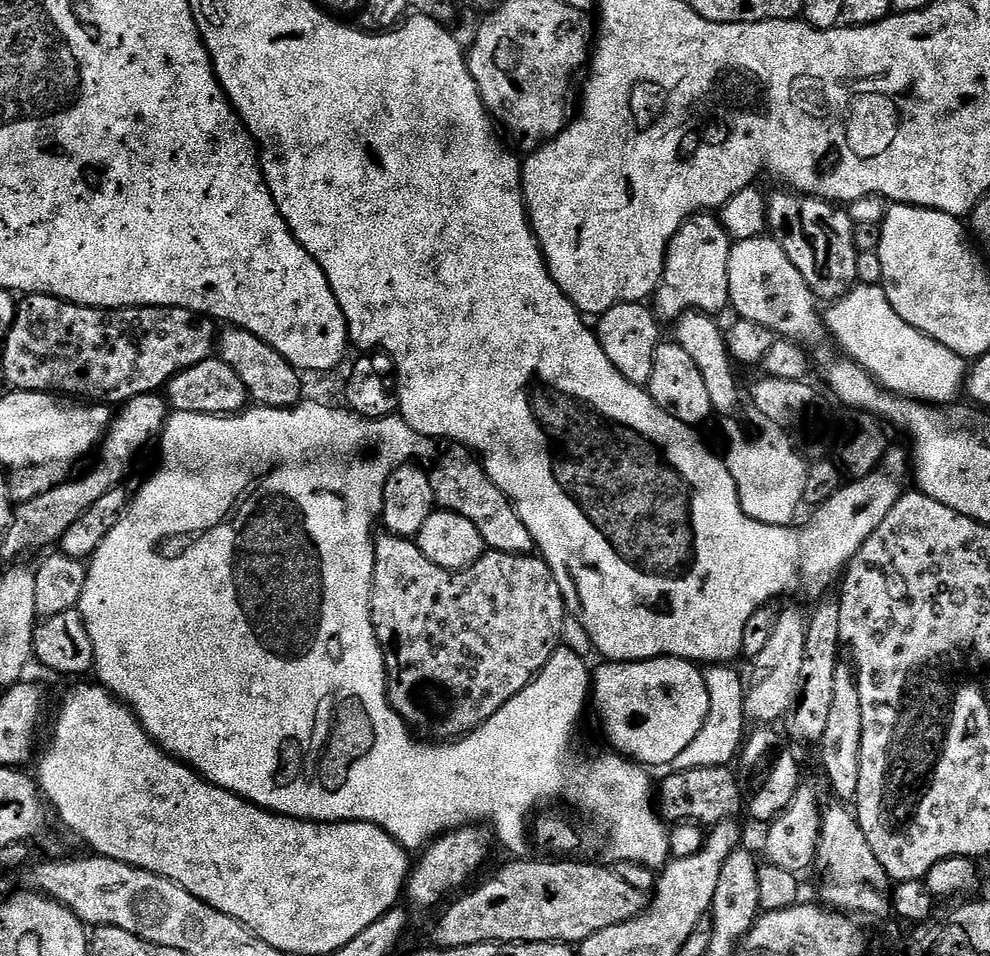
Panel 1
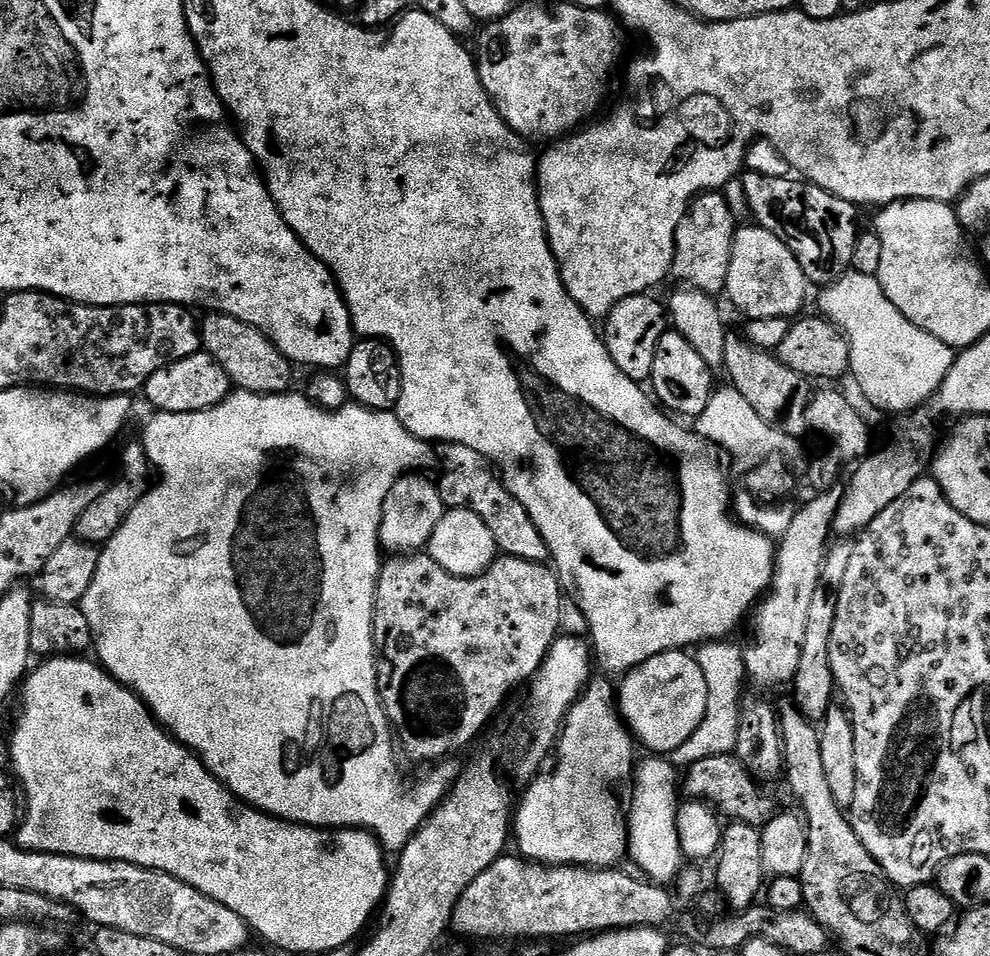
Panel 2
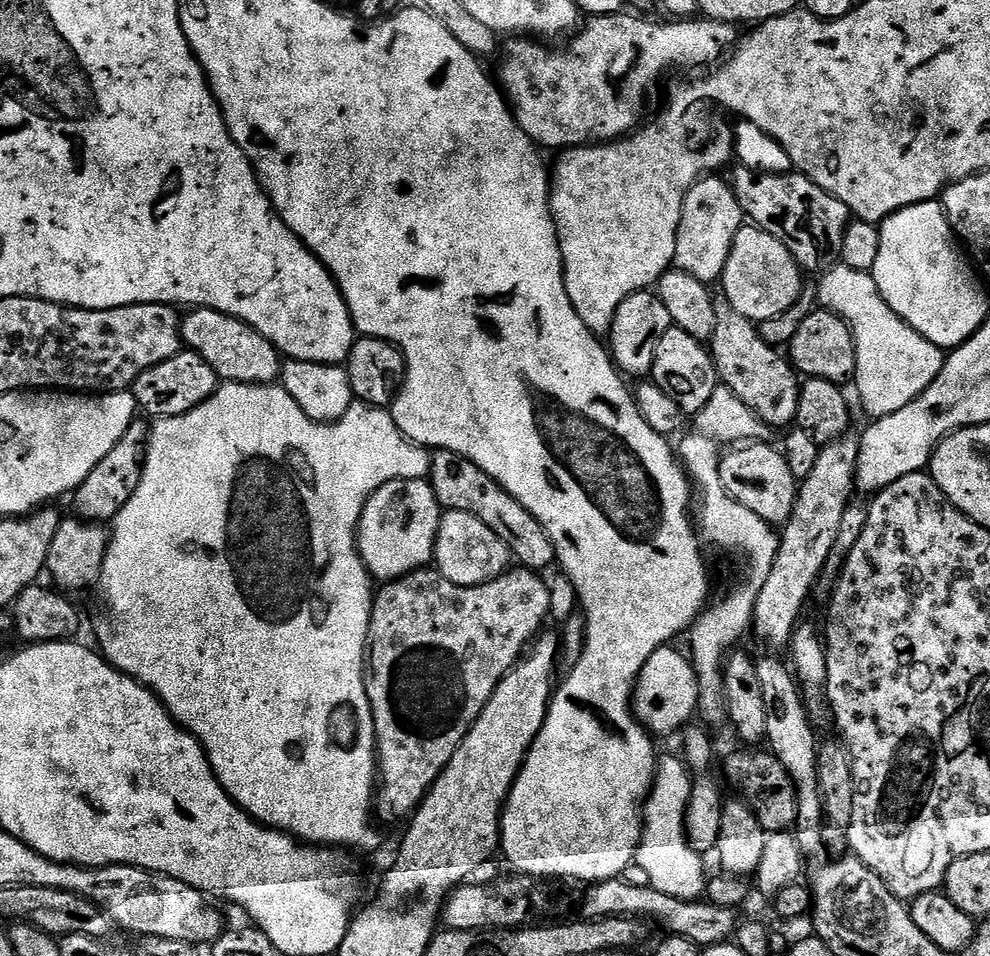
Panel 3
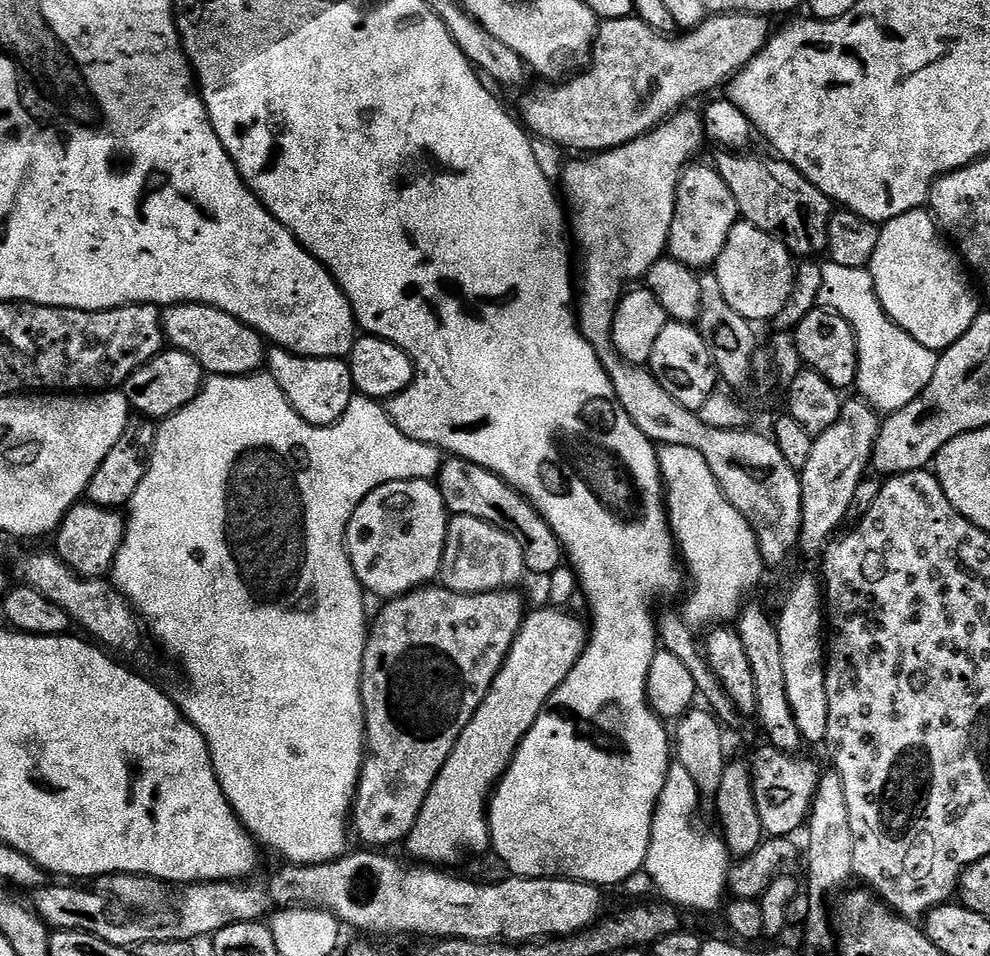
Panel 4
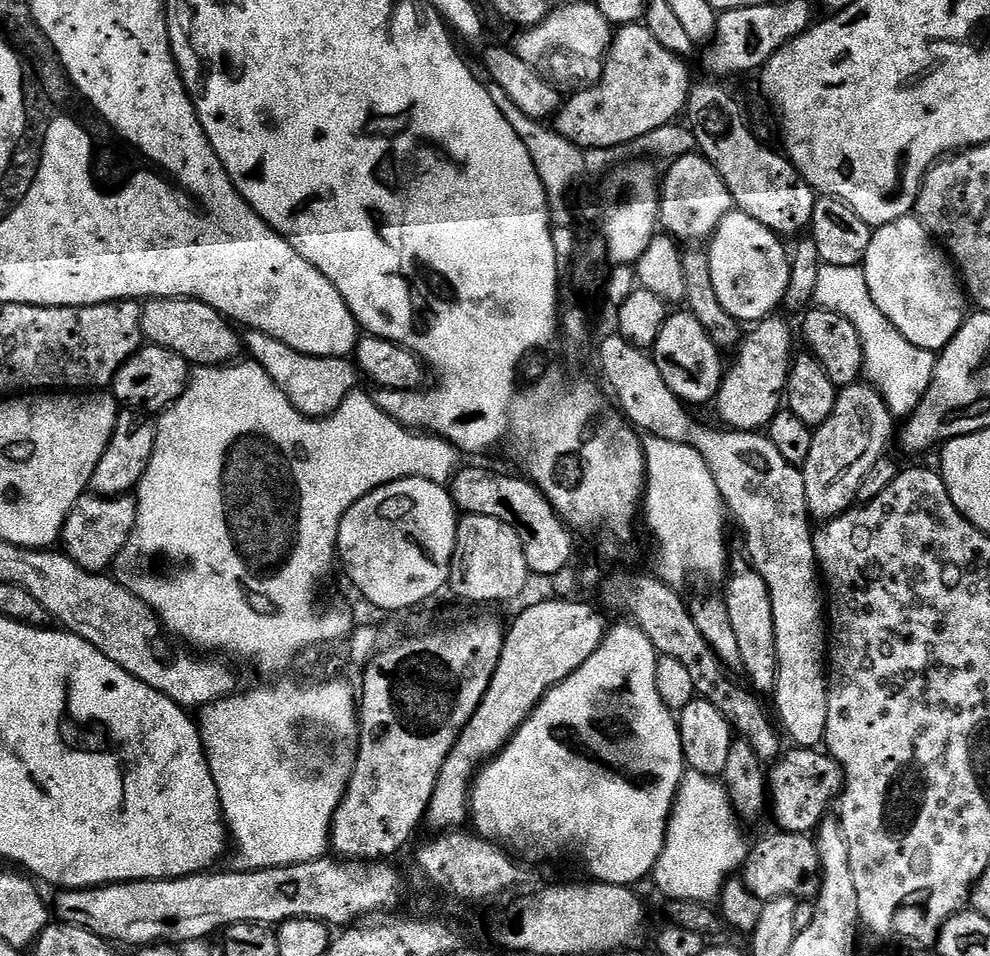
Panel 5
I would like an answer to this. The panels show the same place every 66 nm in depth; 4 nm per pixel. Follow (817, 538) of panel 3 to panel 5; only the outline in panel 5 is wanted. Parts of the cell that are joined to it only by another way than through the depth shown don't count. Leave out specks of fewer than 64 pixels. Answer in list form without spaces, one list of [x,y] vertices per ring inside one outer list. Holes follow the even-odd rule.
[[[846,384],[837,391],[834,412],[813,431],[810,458],[802,465],[808,514],[813,521],[832,520],[857,503],[862,478],[885,455],[888,439],[893,439],[892,424],[894,418],[886,402],[871,384]]]

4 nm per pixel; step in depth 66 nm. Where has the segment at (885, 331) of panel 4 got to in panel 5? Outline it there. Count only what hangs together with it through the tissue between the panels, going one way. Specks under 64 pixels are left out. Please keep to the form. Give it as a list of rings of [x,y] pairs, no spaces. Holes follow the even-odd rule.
[[[821,264],[818,282],[814,288],[813,301],[816,308],[825,308],[834,314],[842,314],[858,330],[864,351],[864,371],[867,383],[879,392],[886,402],[893,418],[907,418],[920,405],[932,381],[932,371],[936,369],[937,353],[914,346],[878,310],[866,286],[866,274],[860,266],[830,266]]]

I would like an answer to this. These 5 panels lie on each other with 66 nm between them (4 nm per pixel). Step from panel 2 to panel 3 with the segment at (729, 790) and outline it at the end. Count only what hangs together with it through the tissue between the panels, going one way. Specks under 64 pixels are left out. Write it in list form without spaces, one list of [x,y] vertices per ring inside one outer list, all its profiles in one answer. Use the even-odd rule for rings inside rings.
[[[744,750],[736,752],[724,764],[728,780],[737,788],[739,799],[754,810],[758,822],[762,822],[765,832],[787,832],[795,825],[798,814],[798,794],[790,774],[768,750]]]

